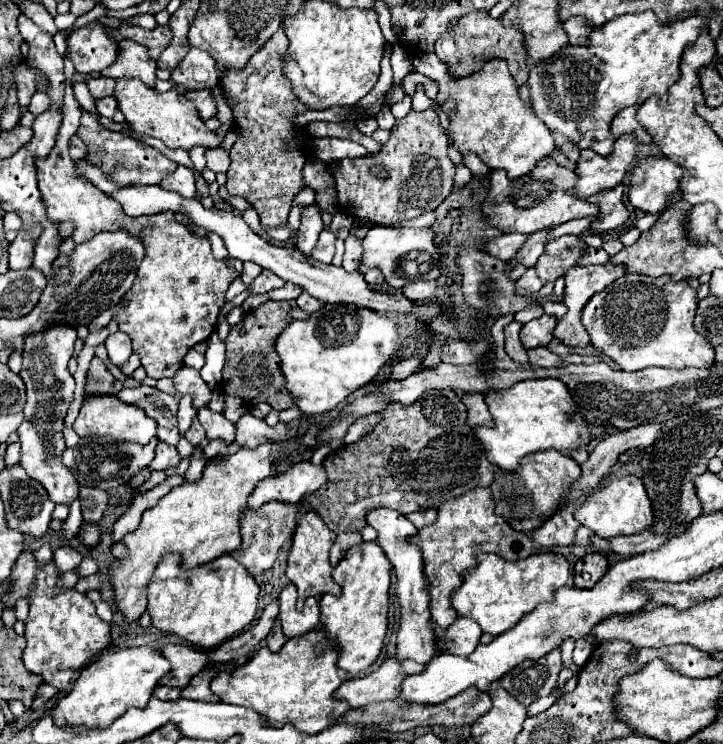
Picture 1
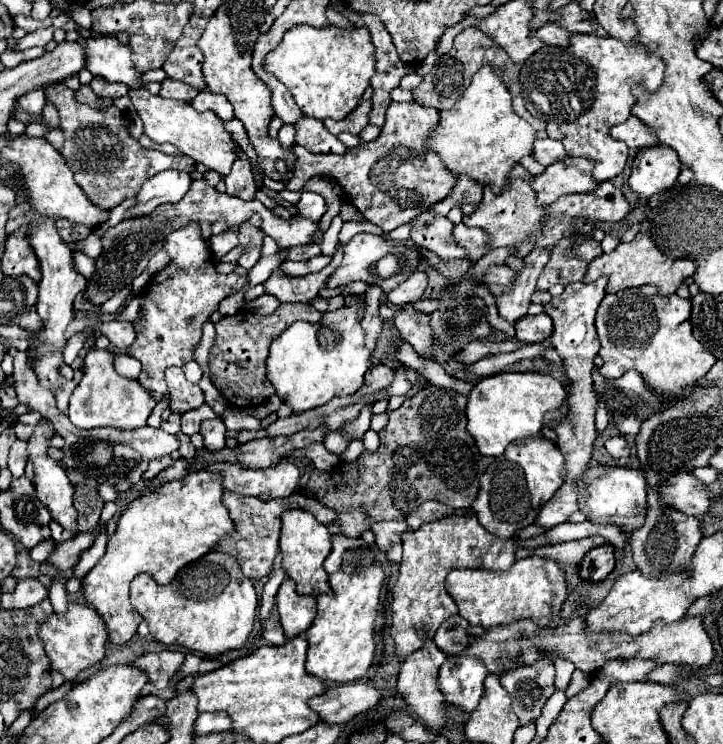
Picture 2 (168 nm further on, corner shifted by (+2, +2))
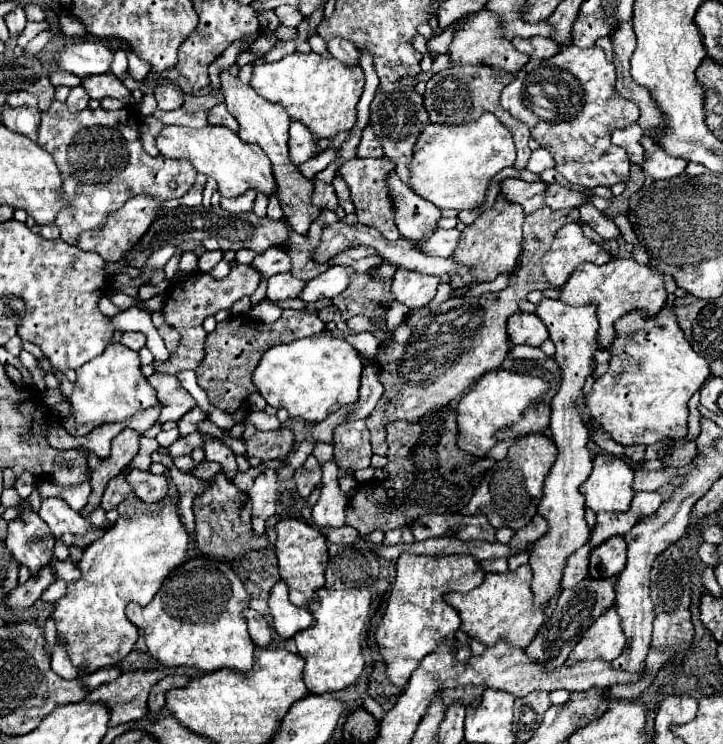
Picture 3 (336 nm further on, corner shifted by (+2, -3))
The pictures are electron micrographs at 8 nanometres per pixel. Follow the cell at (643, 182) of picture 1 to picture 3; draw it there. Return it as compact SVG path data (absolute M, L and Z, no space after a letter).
M644 135L640 143L644 147L642 173L646 177L650 177L654 181L658 181L658 179L672 179L672 177L678 177L684 171L686 161L666 155L664 149L650 135Z

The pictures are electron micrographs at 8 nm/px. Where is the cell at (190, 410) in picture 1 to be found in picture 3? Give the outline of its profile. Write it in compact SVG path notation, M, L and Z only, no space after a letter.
M174 427L174 429L170 429L170 431L160 431L160 433L156 435L156 441L158 441L162 447L168 447L168 445L172 445L178 437L180 437L180 433L178 433L178 429Z

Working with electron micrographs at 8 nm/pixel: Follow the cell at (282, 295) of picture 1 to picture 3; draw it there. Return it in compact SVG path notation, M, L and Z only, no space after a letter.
M278 273L268 279L268 293L266 297L272 301L286 301L298 299L304 289L304 281L296 279L292 273Z

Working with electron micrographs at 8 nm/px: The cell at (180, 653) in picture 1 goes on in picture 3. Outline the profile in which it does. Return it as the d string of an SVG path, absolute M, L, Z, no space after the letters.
M164 669L124 671L116 681L104 683L90 691L86 701L102 701L110 709L110 725L142 719L148 713L146 699L150 689L166 677Z

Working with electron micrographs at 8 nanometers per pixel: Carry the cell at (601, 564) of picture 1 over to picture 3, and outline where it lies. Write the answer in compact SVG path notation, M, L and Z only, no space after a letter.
M616 535L592 551L588 577L608 579L618 575L624 569L624 565L626 565L626 543L620 535Z

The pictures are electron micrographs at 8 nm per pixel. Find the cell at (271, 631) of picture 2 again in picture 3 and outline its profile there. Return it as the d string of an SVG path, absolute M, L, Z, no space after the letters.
M254 609L246 611L246 621L248 621L248 629L254 645L260 649L266 649L272 643L272 627L268 625L268 621Z

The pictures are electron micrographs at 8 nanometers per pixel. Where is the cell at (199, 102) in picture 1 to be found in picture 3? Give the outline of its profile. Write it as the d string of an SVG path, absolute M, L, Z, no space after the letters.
M218 103L216 107L212 107L212 109L208 111L208 123L210 123L210 125L226 125L226 127L230 127L234 133L238 131L238 121L234 119L232 113L228 113L228 109L226 109L224 103Z

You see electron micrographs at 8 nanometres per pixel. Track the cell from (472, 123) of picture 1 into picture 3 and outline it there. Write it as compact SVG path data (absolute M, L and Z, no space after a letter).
M482 113L480 119L462 125L430 123L414 145L410 163L412 189L440 209L474 209L484 203L490 179L504 167L514 165L514 161L514 137L492 113Z

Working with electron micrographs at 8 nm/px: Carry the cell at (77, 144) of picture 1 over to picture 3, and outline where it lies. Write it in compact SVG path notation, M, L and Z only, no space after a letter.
M8 105L2 107L2 121L4 125L8 125L12 131L26 135L28 139L36 139L36 131L38 131L38 121L40 121L40 111L38 109L28 109L28 107L20 107L20 109L12 109Z

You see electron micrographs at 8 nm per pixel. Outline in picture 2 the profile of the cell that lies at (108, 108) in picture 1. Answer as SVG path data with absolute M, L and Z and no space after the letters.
M80 86L80 90L74 94L74 98L82 104L88 104L88 106L96 106L96 108L102 108L102 102L100 102L100 96L96 96L92 92L90 86Z

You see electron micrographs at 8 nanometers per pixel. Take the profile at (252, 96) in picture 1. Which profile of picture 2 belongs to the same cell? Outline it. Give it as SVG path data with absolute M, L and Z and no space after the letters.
M238 152L238 154L240 154L240 158L234 162L230 176L224 178L224 182L228 186L226 194L242 198L242 200L254 200L256 186L254 186L254 178L252 178L250 160L244 152Z

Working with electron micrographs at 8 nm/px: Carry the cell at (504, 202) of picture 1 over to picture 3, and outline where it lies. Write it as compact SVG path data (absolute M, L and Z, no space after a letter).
M498 195L496 205L484 213L480 213L480 217L468 225L462 235L460 235L460 247L454 253L454 259L460 261L462 265L472 265L474 271L470 275L466 275L464 279L460 277L450 277L450 287L464 287L470 283L482 283L482 281L492 281L496 279L500 273L514 273L516 271L516 263L522 251L522 223L524 223L524 209L518 203L508 201L504 195Z

